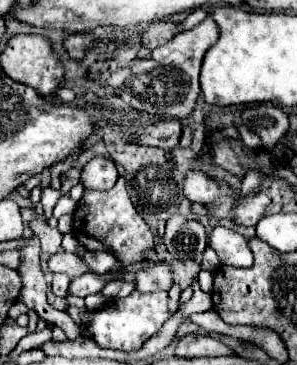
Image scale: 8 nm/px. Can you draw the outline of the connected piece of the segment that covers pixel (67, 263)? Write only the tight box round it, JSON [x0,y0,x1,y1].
[48,252,88,278]

